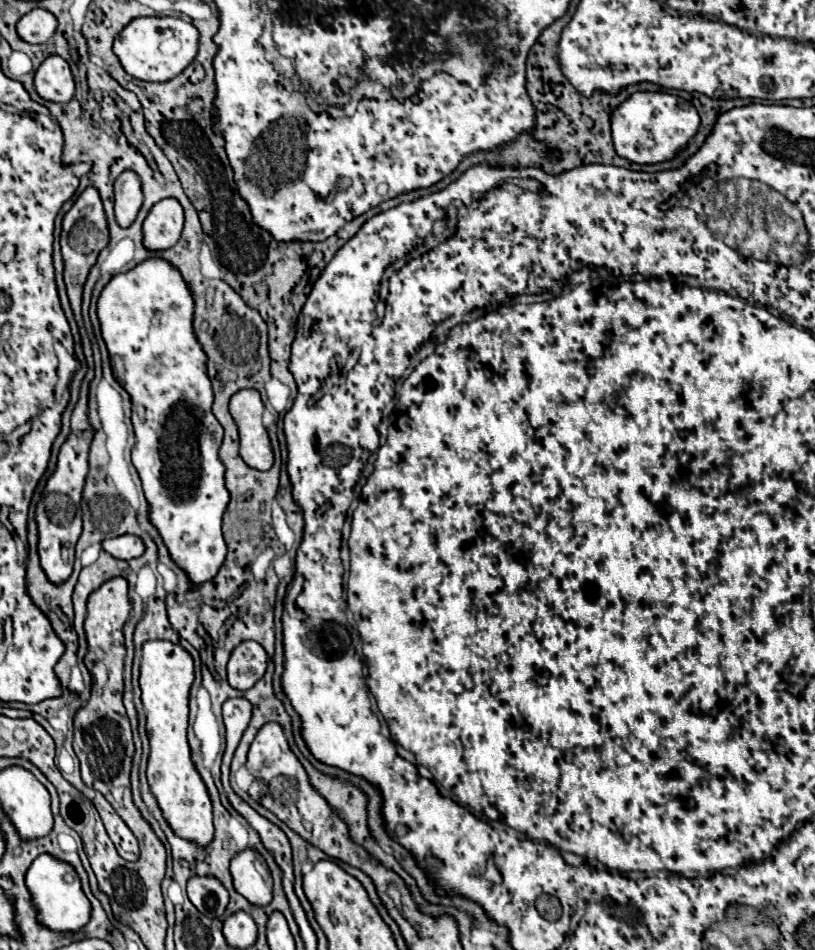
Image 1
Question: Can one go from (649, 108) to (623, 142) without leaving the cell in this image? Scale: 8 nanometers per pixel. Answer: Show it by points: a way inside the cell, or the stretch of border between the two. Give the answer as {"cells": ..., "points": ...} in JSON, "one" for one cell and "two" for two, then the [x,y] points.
{"cells":"one","points":[[638,127]]}

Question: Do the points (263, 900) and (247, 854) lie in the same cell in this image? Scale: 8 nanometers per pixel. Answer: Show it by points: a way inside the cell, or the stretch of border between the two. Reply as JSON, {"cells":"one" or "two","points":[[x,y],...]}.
{"cells":"one","points":[[252,883]]}

